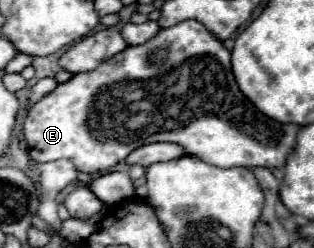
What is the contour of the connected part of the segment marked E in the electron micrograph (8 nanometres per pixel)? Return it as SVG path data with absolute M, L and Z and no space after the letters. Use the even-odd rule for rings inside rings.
M182 21L174 27L160 29L156 37L142 45L126 47L116 57L100 63L94 71L76 73L70 81L60 83L52 93L34 103L24 121L26 143L30 149L38 151L30 153L34 161L42 163L66 157L76 163L78 171L86 173L110 169L122 163L134 149L158 141L178 143L186 149L188 155L200 157L202 161L208 161L216 167L282 169L296 147L298 131L298 125L282 125L262 115L240 93L230 67L230 51L198 21ZM154 49L168 49L166 61L158 67L148 63L148 53Z

